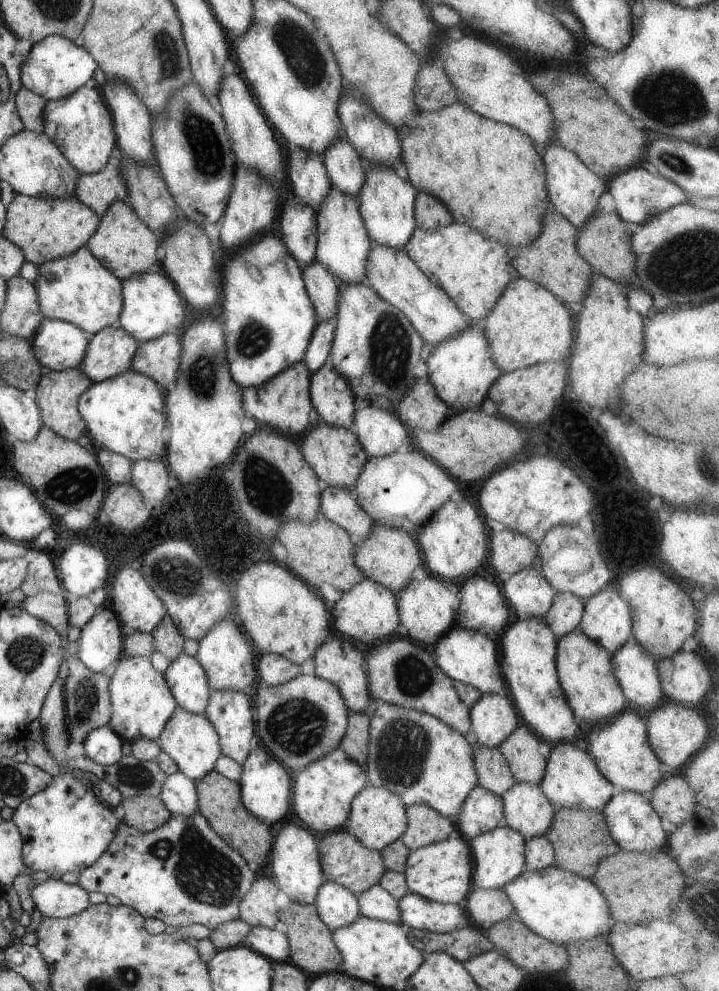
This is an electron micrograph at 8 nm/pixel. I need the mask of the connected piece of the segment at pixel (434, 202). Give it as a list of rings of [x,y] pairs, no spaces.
[[[418,191],[414,206],[417,229],[436,230],[455,221],[445,204],[430,194]]]

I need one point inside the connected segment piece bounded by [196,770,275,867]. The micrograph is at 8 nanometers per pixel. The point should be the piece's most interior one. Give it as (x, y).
(219, 801)

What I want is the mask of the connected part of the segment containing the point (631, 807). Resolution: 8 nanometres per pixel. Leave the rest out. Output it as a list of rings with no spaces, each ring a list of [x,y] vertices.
[[[621,790],[620,793],[610,798],[610,802],[602,808],[606,824],[612,840],[618,844],[621,850],[626,852],[644,852],[653,851],[654,849],[664,850],[668,836],[664,828],[660,816],[654,812],[651,802],[646,795],[638,792],[630,792]]]

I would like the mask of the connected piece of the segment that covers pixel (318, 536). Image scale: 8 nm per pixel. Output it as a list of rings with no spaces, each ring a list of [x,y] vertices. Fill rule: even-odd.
[[[320,515],[310,524],[304,524],[300,520],[283,522],[276,538],[287,550],[284,566],[312,589],[330,584],[343,593],[352,590],[352,586],[356,586],[364,578],[361,570],[354,564],[355,544],[350,540],[348,531],[324,515]]]

